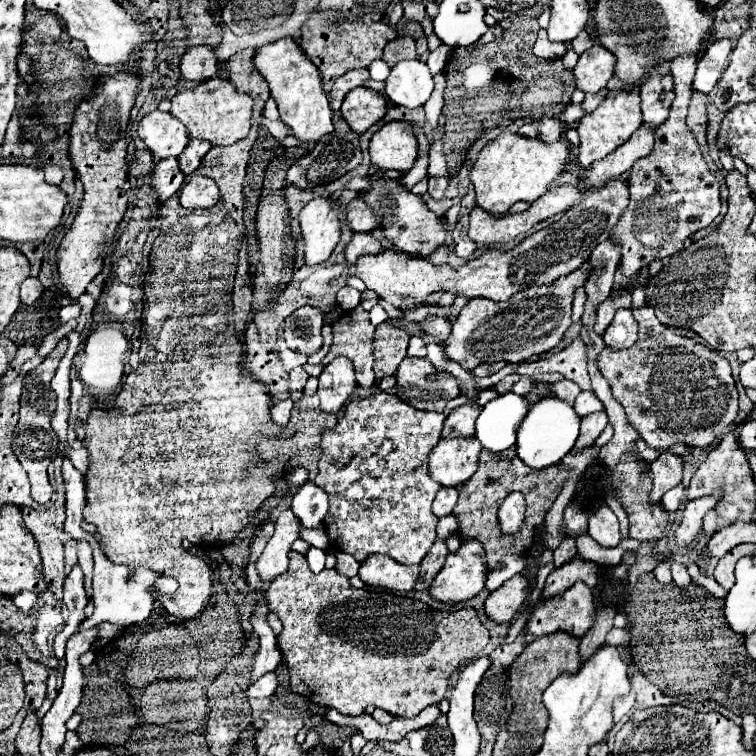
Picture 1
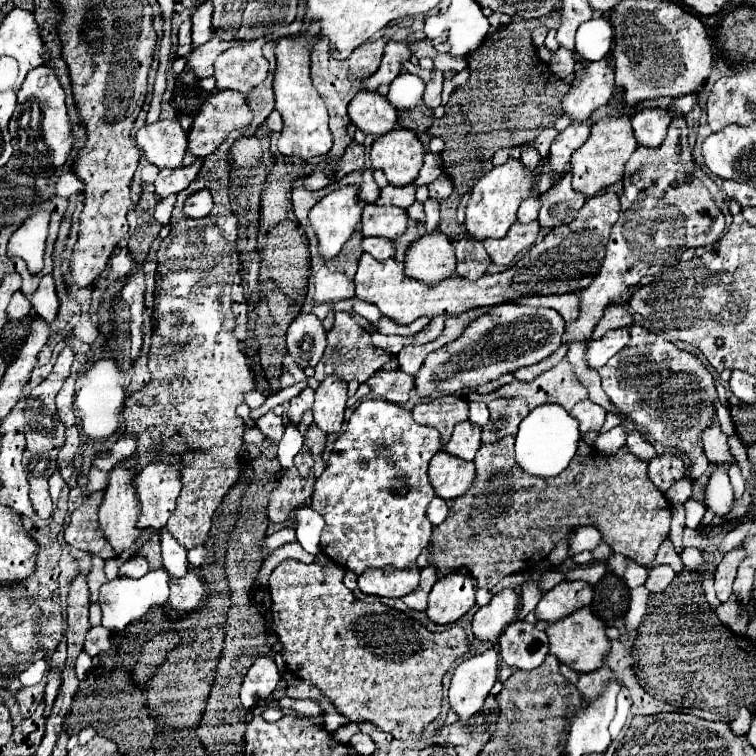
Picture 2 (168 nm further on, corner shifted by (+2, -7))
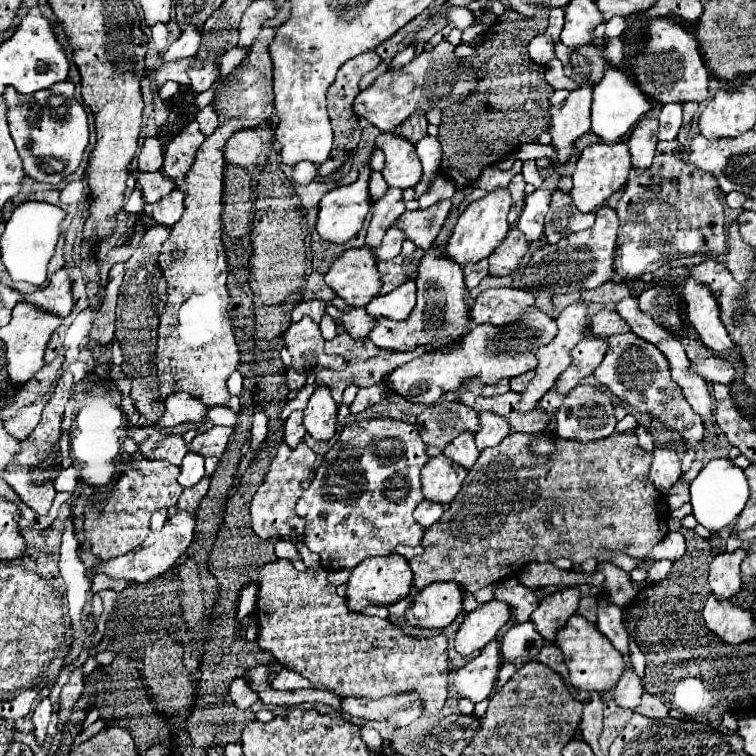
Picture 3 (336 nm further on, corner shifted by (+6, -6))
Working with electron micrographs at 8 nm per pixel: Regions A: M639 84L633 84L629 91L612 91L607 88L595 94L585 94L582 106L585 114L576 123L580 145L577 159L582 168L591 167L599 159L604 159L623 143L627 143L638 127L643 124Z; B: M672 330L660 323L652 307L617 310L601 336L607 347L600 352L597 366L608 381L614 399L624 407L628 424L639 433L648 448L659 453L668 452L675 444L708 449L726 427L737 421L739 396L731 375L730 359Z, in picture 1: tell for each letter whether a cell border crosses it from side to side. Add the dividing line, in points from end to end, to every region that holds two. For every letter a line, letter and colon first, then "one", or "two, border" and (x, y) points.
A: two, border (609, 92), (593, 110), (585, 114)
B: two, border (632, 310), (638, 326), (636, 339), (625, 348), (607, 347)

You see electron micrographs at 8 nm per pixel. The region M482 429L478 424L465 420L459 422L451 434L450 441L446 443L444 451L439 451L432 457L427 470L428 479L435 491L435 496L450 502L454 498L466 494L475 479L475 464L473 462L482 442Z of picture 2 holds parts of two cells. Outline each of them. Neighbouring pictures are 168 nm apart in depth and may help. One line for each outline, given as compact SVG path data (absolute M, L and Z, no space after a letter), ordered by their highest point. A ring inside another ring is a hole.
M469 420L459 422L451 434L450 441L446 443L444 451L462 460L473 461L482 444L481 435L482 429L478 424Z
M439 451L432 457L427 470L428 479L435 491L435 496L450 502L466 494L475 479L475 464L452 456L446 451Z

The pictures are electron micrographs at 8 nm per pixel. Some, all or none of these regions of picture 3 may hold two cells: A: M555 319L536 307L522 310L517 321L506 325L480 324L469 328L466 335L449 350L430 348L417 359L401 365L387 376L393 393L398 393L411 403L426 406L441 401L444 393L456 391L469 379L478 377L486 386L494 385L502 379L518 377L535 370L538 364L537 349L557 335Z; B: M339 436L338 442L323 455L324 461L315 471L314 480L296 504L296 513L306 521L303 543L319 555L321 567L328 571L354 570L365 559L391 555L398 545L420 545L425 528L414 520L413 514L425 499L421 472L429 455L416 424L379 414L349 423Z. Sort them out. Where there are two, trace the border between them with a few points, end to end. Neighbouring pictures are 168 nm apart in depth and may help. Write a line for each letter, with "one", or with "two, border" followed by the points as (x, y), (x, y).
A: one
B: one

